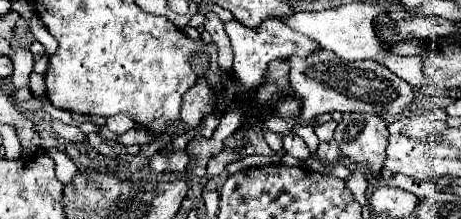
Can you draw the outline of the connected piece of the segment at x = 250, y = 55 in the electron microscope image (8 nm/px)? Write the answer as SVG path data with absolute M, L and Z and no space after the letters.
M275 17L263 21L257 29L249 29L237 21L229 21L229 23L225 23L225 31L227 31L233 51L235 51L233 73L239 79L239 83L243 85L243 89L251 89L251 91L255 91L259 85L263 85L263 73L273 59L279 59L279 57L285 59L291 55L307 57L309 53L315 53L321 49L313 39L289 29L285 23L281 23Z

